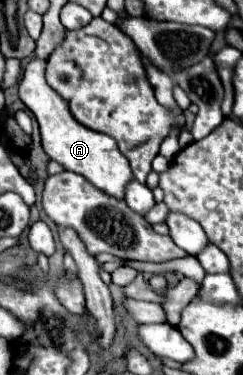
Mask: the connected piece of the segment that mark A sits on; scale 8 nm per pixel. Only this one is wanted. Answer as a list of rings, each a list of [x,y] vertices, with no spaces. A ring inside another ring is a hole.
[[[34,57],[24,67],[24,75],[22,75],[20,87],[18,87],[20,99],[38,119],[44,151],[48,153],[48,157],[52,161],[58,161],[66,171],[80,173],[92,185],[96,185],[100,191],[104,191],[116,199],[124,199],[124,187],[132,179],[128,159],[124,159],[124,155],[120,153],[120,149],[112,137],[92,131],[74,119],[68,103],[46,83],[44,71],[46,71],[46,61]]]

